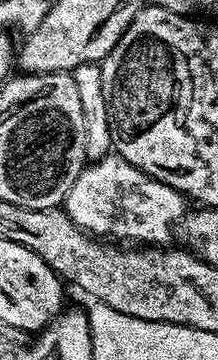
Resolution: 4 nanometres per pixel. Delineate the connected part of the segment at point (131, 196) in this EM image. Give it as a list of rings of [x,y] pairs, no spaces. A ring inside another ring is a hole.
[[[109,153],[100,162],[84,165],[82,172],[77,176],[73,188],[65,199],[67,214],[88,234],[100,240],[119,240],[124,238],[127,244],[167,244],[171,238],[171,225],[178,223],[184,217],[185,199],[179,191],[161,184],[155,178],[150,178],[141,172],[129,160],[125,160],[117,153]]]

